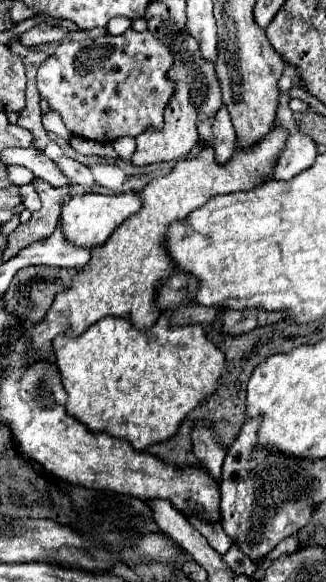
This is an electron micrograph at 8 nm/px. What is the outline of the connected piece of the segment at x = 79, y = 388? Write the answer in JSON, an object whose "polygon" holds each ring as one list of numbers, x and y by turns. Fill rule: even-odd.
{"polygon":[[162,313,158,317,158,321,148,329,148,331,140,331,136,329,128,319,124,317,104,317,100,321,96,321,94,325,90,325,82,335,78,337,56,337,54,339,54,357,56,357,56,365,58,365,58,371,60,371,60,377,62,377,62,385,68,393,68,401,66,401,66,413,72,415,74,419,78,419,80,423,84,423,88,427,88,431,96,431,96,433,106,433,114,439,124,439,128,441,134,449,138,451,144,451,148,445,154,445,154,443,160,443,168,437,172,437,178,429,178,425,182,423,182,419,196,407,200,405,218,385,218,379,220,379,220,373,224,371,226,367,226,361,224,361,224,353,212,343,206,339,206,333,202,329,202,325,196,325,196,323,190,323,190,325,172,325,170,323,170,313]]}

